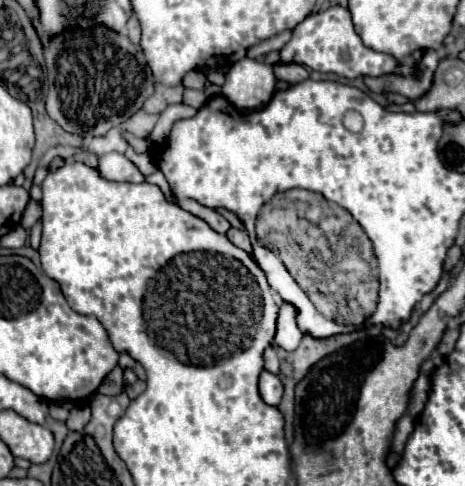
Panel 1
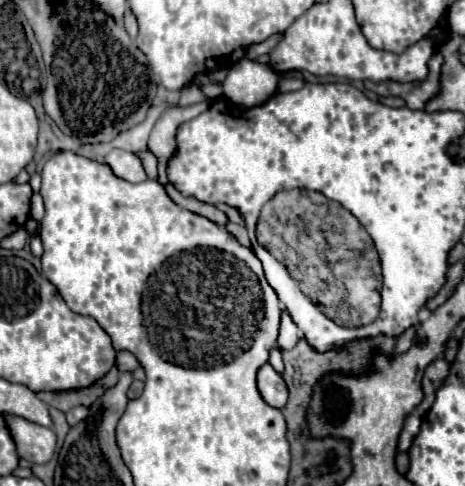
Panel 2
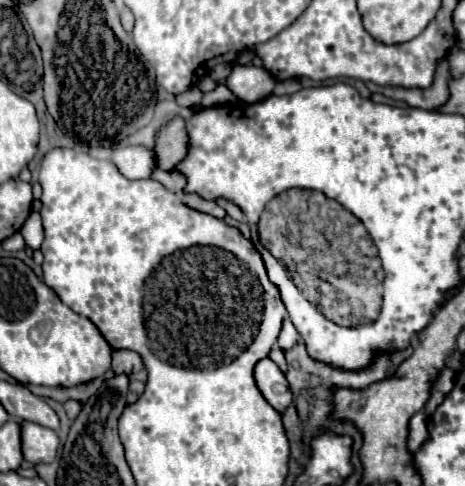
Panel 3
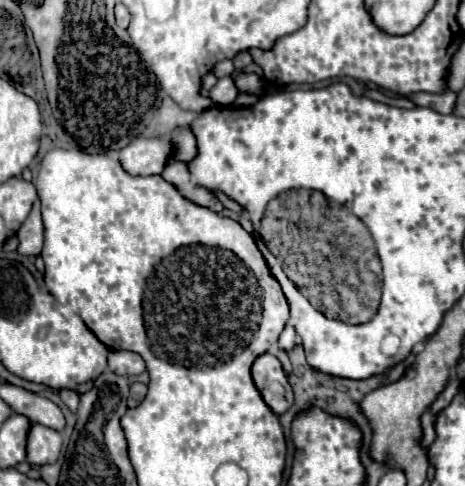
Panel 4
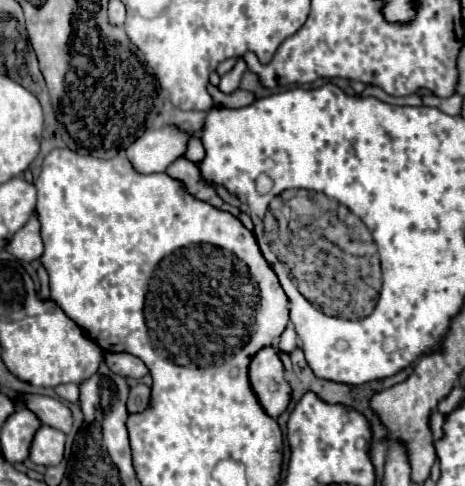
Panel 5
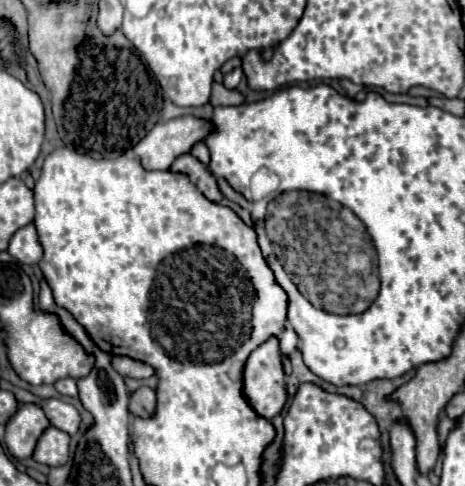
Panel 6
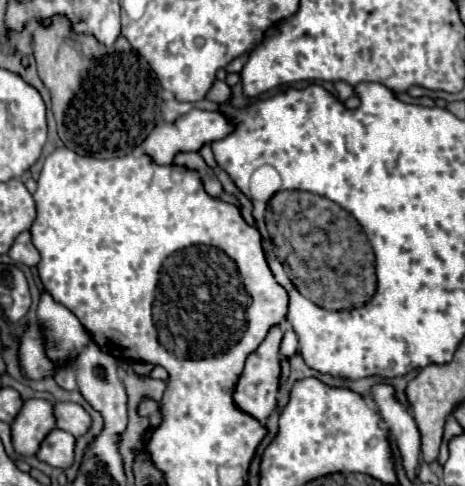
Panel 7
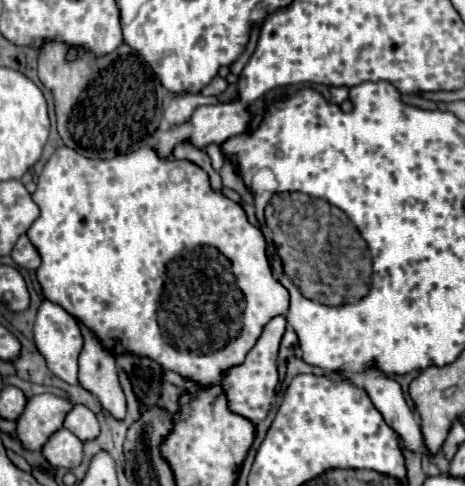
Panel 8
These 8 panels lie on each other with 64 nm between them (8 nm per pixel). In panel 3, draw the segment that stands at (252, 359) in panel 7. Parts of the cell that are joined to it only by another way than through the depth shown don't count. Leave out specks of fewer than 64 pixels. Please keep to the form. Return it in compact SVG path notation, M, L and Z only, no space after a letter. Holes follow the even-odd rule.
M264 358L256 364L254 378L256 378L258 390L268 400L268 404L272 408L276 408L278 412L284 412L288 408L288 404L292 402L292 392L288 388L284 374L280 372L280 368L270 358Z

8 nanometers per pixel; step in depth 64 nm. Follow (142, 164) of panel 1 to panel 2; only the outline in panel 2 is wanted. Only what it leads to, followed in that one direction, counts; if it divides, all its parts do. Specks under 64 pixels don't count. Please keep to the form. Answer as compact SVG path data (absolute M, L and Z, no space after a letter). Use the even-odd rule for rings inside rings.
M150 151L138 152L136 155L140 158L140 160L142 160L142 164L144 164L144 170L146 170L148 178L156 180L158 177L157 158Z

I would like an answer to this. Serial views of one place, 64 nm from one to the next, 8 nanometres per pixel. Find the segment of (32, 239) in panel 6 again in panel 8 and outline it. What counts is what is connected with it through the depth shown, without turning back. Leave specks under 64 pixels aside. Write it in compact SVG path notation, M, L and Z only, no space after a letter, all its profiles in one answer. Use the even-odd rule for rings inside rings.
M22 234L20 238L18 238L18 242L16 242L16 246L14 246L14 250L12 250L12 260L18 264L18 266L22 266L22 268L26 268L26 270L36 270L38 266L40 266L40 254L38 254L38 250L32 246L32 242L28 240L28 236L26 234Z

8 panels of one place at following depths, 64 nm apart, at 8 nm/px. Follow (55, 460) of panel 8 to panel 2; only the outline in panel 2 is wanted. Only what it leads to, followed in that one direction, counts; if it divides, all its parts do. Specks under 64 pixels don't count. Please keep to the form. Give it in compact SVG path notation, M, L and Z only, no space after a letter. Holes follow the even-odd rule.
M4 416L6 428L12 432L12 440L16 444L16 452L20 458L32 464L44 464L52 458L56 448L56 434L40 424L28 422L20 416Z

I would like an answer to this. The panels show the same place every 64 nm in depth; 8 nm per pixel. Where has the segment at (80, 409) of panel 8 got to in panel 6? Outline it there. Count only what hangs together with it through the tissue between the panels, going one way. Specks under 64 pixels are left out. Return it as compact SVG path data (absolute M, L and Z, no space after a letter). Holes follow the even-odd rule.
M48 398L48 400L42 400L40 406L44 408L44 414L48 416L48 422L54 428L68 432L68 434L74 434L78 430L80 416L72 404L66 404L58 398Z

